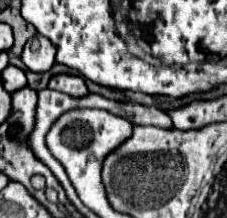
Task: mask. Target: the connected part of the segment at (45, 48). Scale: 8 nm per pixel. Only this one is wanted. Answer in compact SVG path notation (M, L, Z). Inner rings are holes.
M37 33L33 39L25 43L21 59L35 73L47 71L55 63L55 45L45 35Z

